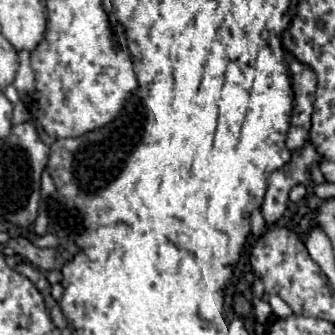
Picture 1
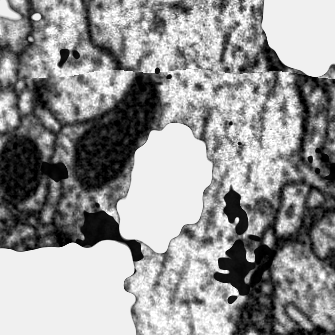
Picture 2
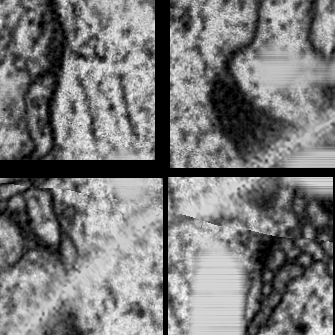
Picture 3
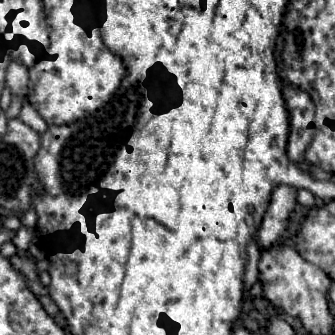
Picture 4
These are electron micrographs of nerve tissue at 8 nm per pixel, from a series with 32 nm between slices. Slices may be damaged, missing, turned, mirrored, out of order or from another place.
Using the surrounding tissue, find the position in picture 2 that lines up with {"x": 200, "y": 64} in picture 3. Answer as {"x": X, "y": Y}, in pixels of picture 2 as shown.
{"x": 143, "y": 66}

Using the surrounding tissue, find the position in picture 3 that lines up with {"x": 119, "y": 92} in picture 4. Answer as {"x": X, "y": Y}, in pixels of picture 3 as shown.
{"x": 236, "y": 91}

